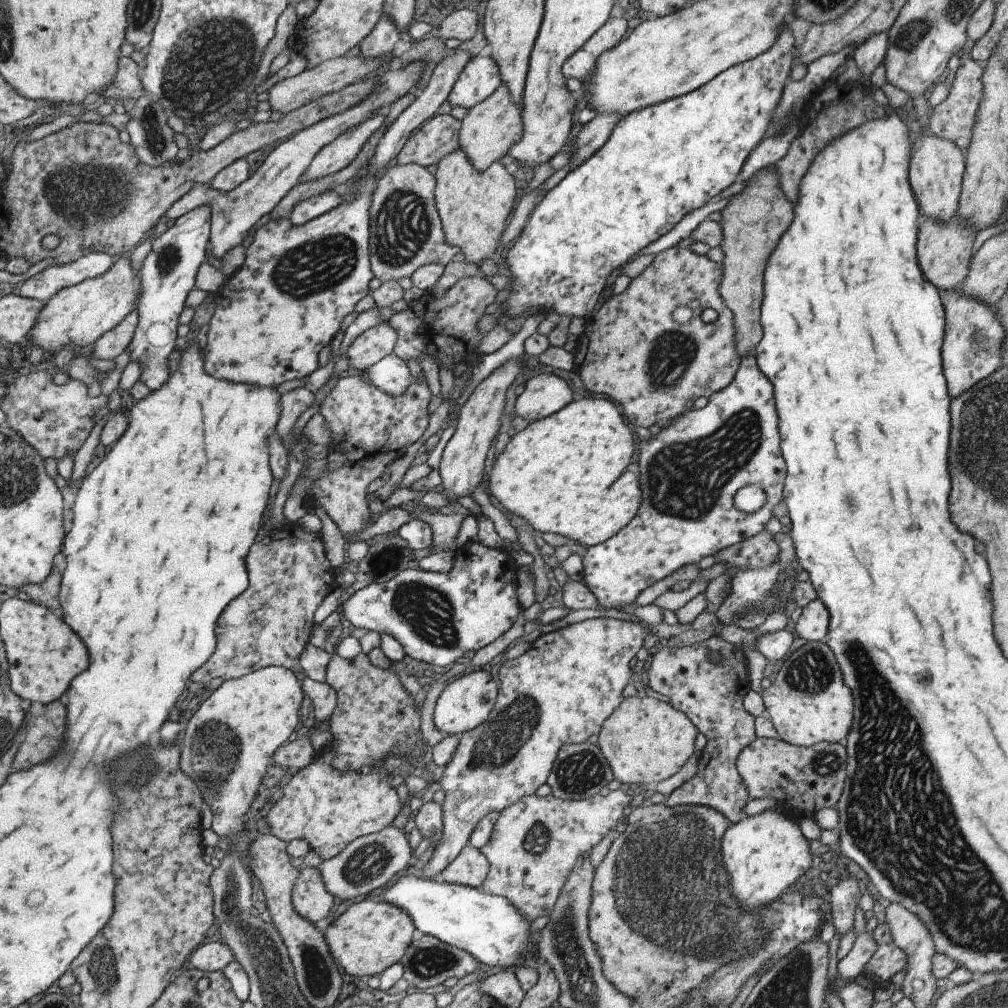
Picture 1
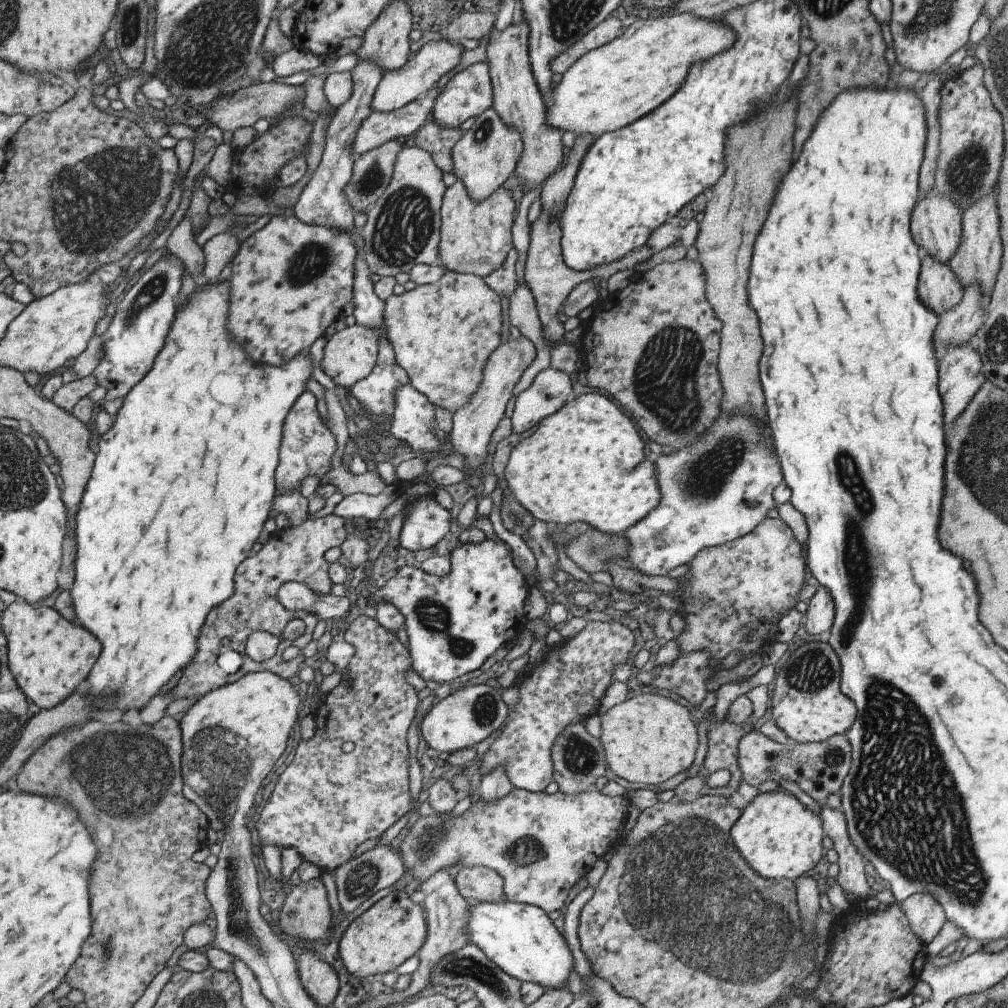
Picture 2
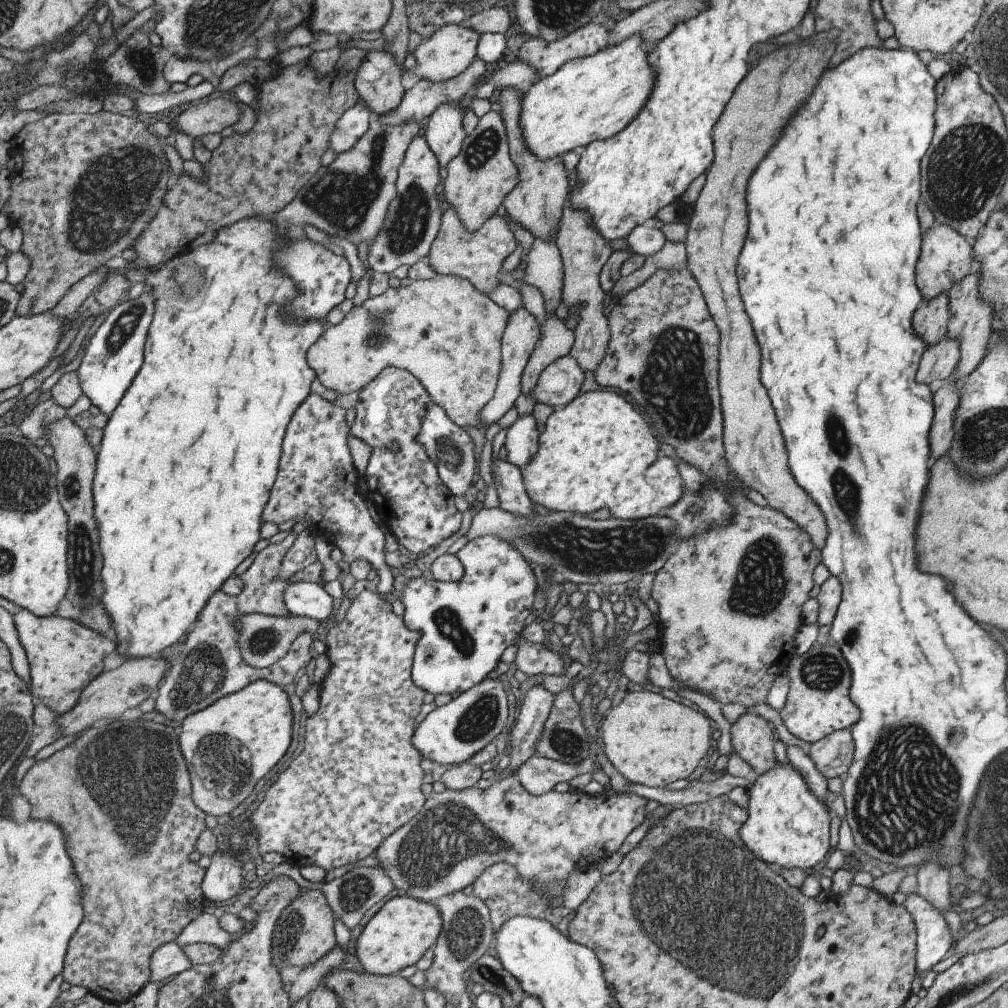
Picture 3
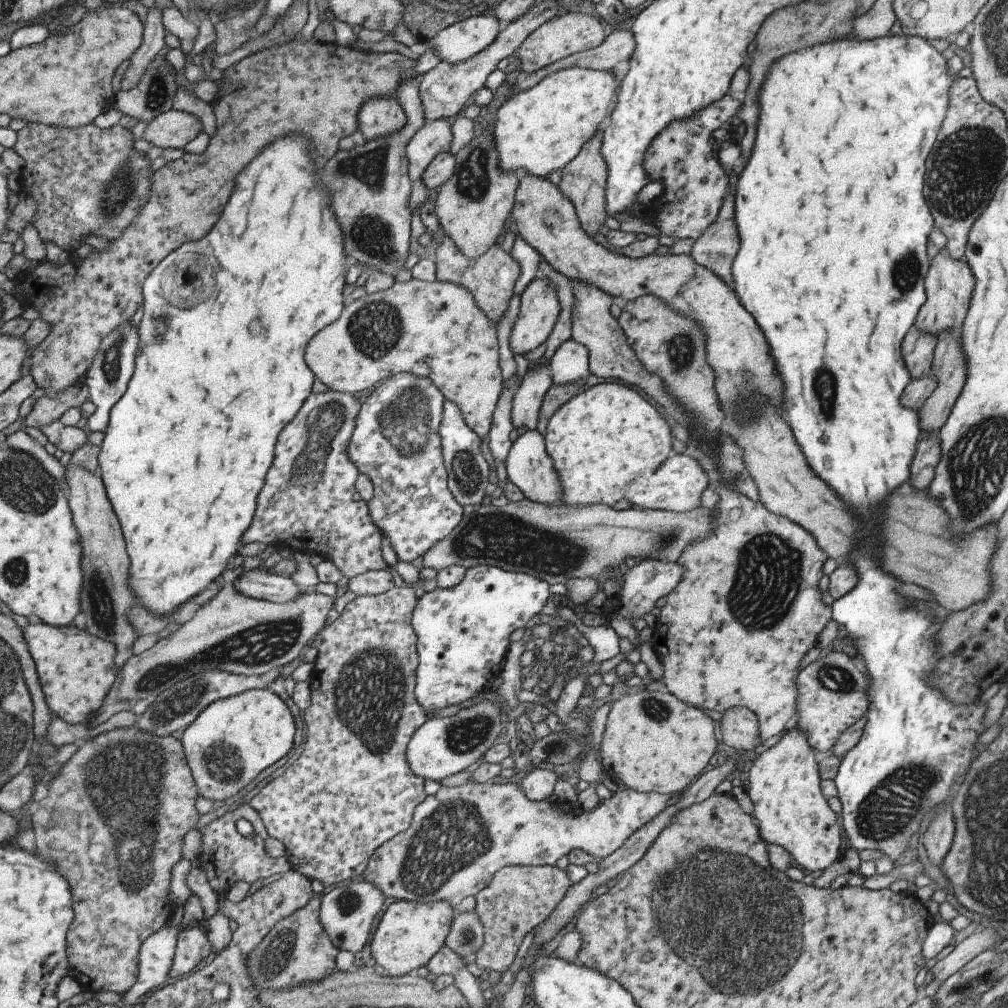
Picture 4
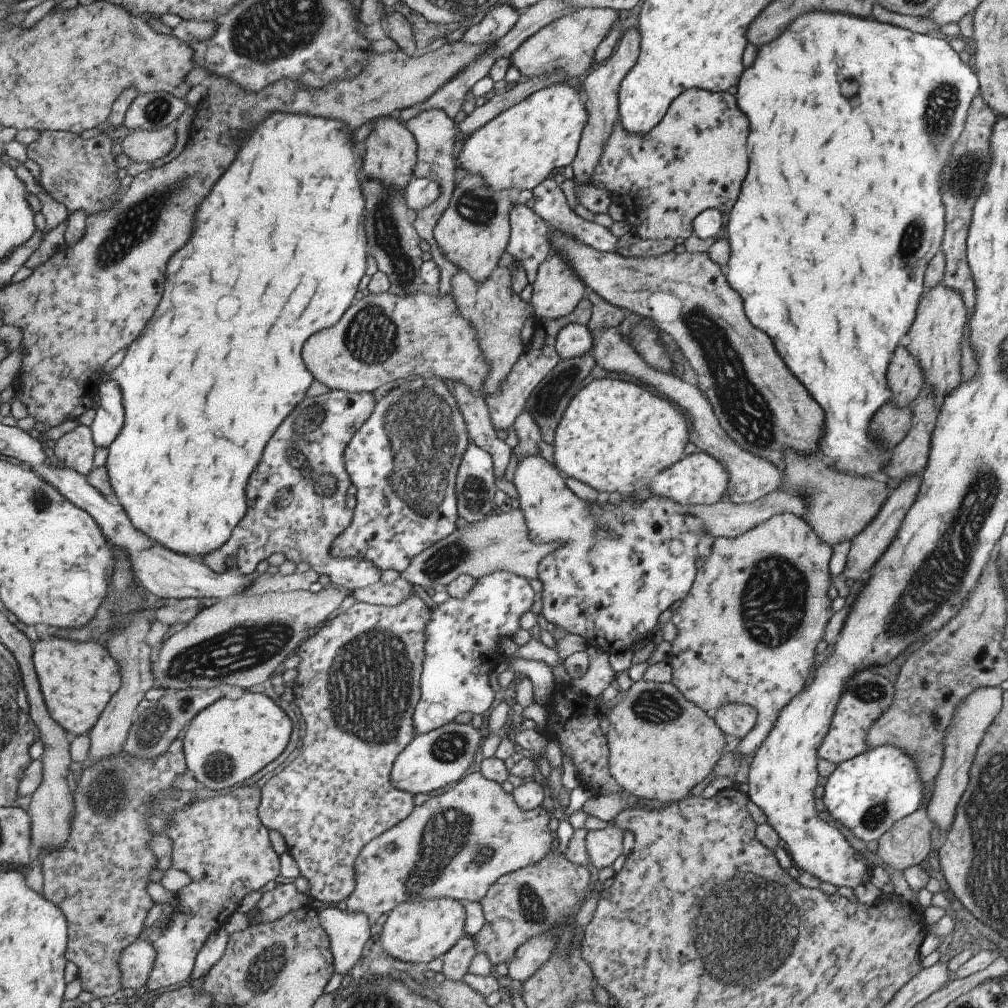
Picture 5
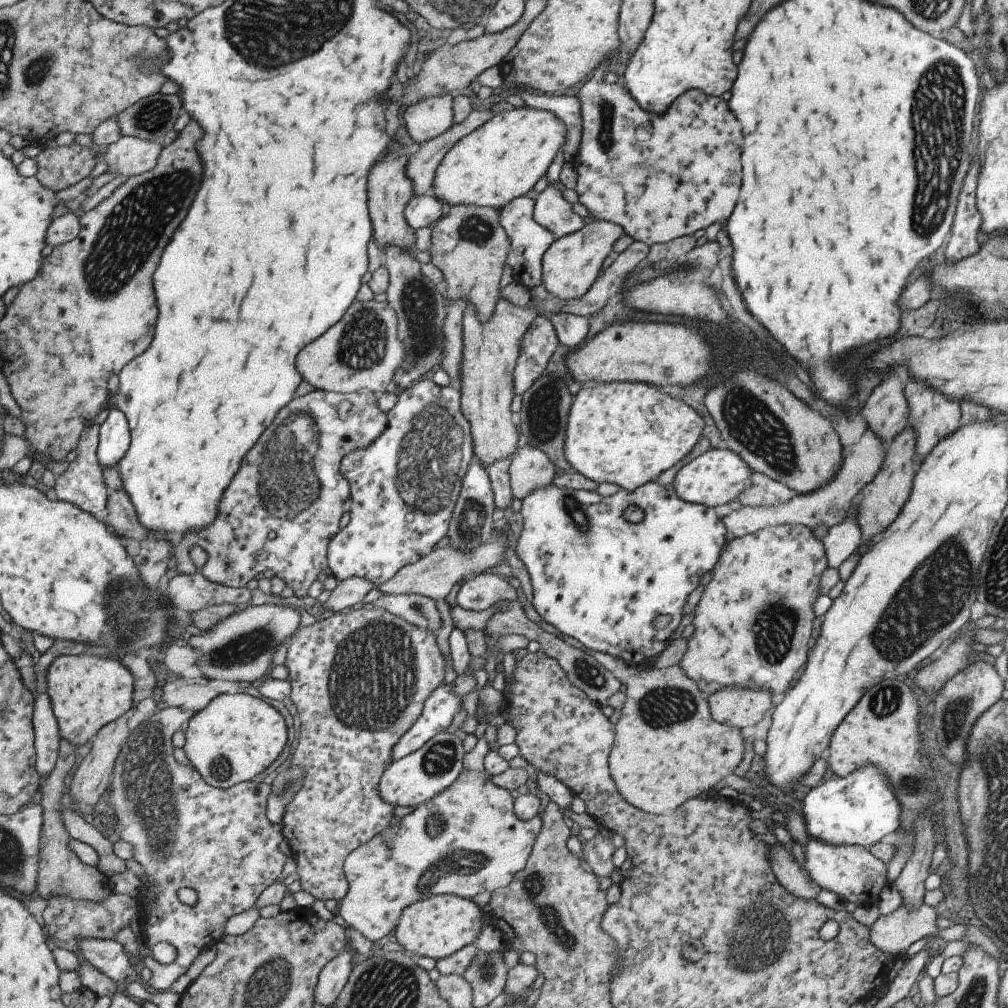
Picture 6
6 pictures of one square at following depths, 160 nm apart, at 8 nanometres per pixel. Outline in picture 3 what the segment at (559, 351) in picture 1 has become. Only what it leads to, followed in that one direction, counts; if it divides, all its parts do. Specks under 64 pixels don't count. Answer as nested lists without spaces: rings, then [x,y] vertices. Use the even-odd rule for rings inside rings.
[[[522,304],[516,308],[514,313],[511,313],[507,317],[500,342],[500,369],[494,395],[491,397],[491,400],[482,407],[479,413],[479,418],[484,428],[491,424],[491,422],[499,420],[511,406],[514,406],[515,399],[520,395],[520,378],[522,370],[527,364],[529,355],[540,339],[539,333],[540,326]]]

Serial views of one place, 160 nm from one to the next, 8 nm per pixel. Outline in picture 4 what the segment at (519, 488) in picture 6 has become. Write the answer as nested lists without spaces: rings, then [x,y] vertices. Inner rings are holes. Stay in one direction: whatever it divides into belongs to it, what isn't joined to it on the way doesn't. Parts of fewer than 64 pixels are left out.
[[[537,360],[533,362],[534,368],[530,373],[523,376],[520,385],[516,388],[514,395],[512,396],[512,401],[510,404],[510,421],[513,428],[520,432],[525,431],[535,431],[536,422],[538,417],[538,410],[541,406],[541,401],[543,400],[543,395],[545,391],[552,385],[552,380],[550,378],[548,370],[548,362]]]

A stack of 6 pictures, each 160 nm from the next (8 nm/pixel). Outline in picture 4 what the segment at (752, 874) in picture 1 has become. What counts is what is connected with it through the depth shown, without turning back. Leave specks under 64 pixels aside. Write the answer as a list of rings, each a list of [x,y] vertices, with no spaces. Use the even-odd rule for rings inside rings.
[[[791,722],[782,737],[755,758],[747,771],[745,787],[753,803],[753,817],[759,822],[758,835],[769,846],[784,848],[794,866],[802,871],[824,870],[841,854],[841,836],[837,817],[819,789],[817,754],[807,742],[807,735]]]

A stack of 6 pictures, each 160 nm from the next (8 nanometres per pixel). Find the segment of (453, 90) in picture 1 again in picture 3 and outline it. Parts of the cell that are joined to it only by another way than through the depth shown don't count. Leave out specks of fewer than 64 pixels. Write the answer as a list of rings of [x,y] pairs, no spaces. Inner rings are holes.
[[[506,59],[504,64],[500,64],[500,68],[492,72],[491,77],[486,80],[482,86],[475,89],[478,99],[488,99],[492,94],[494,86],[516,87],[522,93],[529,88],[531,83],[538,81],[540,78],[535,74],[535,70],[529,66],[529,63],[521,62],[521,60],[510,61]],[[461,101],[457,105],[438,106],[427,119],[424,137],[440,167],[445,167],[457,156],[465,138],[461,128],[463,112],[459,110],[460,104]]]

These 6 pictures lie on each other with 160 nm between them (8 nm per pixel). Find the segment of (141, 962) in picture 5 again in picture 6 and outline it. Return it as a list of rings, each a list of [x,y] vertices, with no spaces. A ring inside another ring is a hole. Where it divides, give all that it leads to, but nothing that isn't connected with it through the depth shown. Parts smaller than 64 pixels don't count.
[[[82,938],[80,954],[83,959],[109,975],[114,981],[121,982],[125,976],[132,973],[125,949],[115,940]]]

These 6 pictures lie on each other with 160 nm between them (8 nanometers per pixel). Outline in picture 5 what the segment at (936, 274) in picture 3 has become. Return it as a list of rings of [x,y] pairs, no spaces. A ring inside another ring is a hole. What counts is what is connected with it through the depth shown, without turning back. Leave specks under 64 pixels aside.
[[[940,282],[928,289],[925,297],[916,308],[915,320],[909,330],[907,352],[912,355],[920,368],[923,386],[930,389],[934,397],[934,406],[939,412],[944,397],[955,390],[960,382],[960,338],[966,323],[966,310],[961,297],[953,290],[944,287]]]

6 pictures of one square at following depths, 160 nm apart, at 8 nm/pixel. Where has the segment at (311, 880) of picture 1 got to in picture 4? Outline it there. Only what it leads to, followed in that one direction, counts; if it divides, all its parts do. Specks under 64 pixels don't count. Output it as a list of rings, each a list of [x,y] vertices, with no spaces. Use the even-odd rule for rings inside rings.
[[[314,895],[309,902],[288,917],[278,920],[269,932],[257,943],[257,946],[249,951],[245,957],[245,968],[252,985],[259,991],[267,989],[292,989],[303,983],[316,983],[323,980],[327,975],[334,972],[335,956],[338,948],[329,940],[319,922],[320,899]]]

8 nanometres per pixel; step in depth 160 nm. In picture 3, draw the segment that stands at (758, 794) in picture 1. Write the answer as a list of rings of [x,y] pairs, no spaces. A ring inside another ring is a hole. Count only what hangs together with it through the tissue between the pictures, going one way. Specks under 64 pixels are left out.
[[[748,709],[730,724],[731,746],[756,775],[777,764],[773,755],[773,728],[752,709]],[[850,727],[836,730],[809,745],[807,756],[825,780],[831,777],[843,778],[854,751]]]

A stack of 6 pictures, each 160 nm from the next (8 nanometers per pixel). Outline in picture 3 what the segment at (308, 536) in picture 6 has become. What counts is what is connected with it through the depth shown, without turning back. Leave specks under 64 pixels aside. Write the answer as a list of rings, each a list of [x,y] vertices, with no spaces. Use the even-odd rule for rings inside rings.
[[[310,392],[295,409],[291,422],[287,423],[281,441],[276,477],[269,490],[269,500],[261,512],[261,520],[262,522],[273,522],[276,526],[283,524],[285,520],[293,520],[295,523],[303,522],[308,526],[306,529],[312,530],[313,537],[323,538],[333,547],[339,548],[345,564],[351,565],[353,561],[361,560],[368,562],[370,568],[373,568],[379,577],[384,574],[390,575],[383,555],[385,549],[382,531],[369,516],[364,499],[358,492],[359,476],[349,455],[348,435],[349,427],[345,423],[345,409]]]

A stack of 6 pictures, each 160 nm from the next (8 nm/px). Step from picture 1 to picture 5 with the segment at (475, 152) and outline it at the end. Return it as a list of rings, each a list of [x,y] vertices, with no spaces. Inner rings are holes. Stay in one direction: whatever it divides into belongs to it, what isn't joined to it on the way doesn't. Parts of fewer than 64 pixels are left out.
[[[459,174],[448,207],[441,213],[432,235],[436,247],[451,264],[465,271],[478,285],[482,285],[497,267],[499,256],[506,250],[510,235],[508,212],[513,193],[502,190],[494,193],[478,175]]]

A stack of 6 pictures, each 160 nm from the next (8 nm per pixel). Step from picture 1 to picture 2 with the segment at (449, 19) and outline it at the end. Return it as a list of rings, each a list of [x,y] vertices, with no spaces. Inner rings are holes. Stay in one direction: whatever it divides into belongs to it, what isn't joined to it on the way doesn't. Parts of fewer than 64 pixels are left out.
[[[463,13],[453,19],[447,27],[447,40],[459,38],[479,39],[489,33],[495,20],[491,14]]]

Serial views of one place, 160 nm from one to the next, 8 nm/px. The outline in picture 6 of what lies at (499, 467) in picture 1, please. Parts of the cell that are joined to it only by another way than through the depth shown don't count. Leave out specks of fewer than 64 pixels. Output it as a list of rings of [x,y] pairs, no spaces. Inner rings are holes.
[[[609,381],[583,384],[572,397],[564,436],[564,457],[574,472],[595,482],[610,482],[631,492],[653,480],[663,470],[677,464],[701,437],[703,419],[681,400],[671,400],[665,392],[648,383]],[[709,448],[679,468],[673,482],[678,498],[690,503],[699,503],[708,507],[721,506],[730,500],[735,501],[751,484],[752,470],[743,459],[729,449]]]

